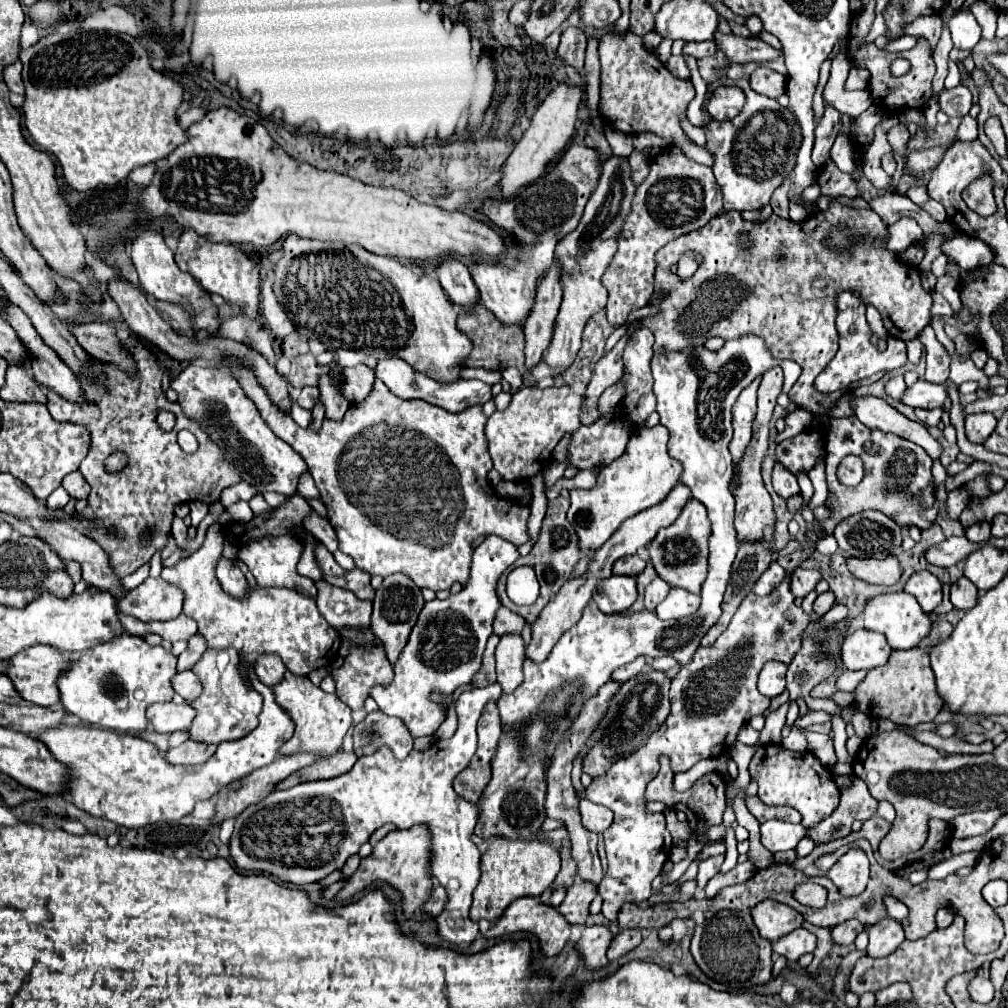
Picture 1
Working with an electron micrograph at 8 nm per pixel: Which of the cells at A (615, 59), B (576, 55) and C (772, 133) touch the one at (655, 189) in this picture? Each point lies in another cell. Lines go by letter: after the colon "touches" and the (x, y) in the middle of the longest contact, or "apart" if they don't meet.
A: touches (688, 157)
B: apart
C: touches (719, 187)

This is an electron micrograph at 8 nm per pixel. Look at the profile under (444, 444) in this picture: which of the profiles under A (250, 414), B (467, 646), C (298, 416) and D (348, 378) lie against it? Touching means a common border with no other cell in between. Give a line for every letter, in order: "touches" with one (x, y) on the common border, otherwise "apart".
A: touches (268, 424)
B: touches (503, 538)
C: touches (296, 422)
D: touches (367, 396)

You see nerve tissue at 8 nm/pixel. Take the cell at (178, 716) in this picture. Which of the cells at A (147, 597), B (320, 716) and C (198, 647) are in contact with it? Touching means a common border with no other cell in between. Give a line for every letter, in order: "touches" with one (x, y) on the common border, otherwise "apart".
A: apart
B: apart
C: apart

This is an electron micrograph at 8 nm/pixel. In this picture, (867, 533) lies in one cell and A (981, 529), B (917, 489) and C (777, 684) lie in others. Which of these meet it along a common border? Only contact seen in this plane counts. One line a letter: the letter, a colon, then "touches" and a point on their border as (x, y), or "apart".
A: apart
B: touches (870, 509)
C: apart

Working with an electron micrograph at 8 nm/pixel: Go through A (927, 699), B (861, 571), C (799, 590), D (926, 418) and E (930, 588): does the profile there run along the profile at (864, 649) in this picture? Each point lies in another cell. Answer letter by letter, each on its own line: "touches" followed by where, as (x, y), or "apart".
A: touches (883, 664)
B: apart
C: apart
D: apart
E: apart

